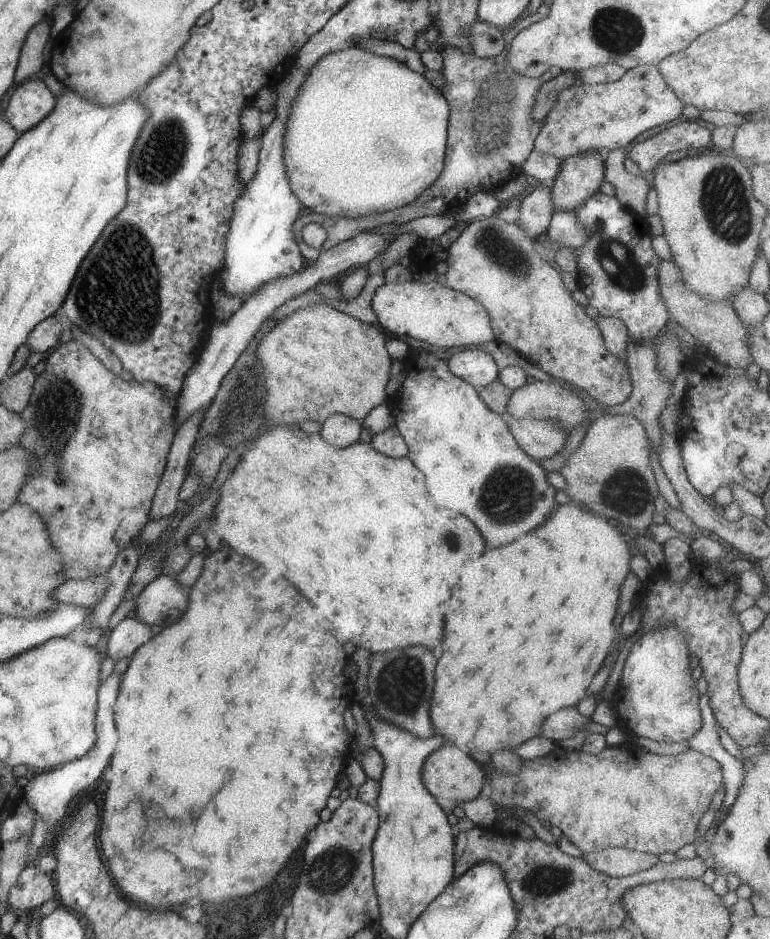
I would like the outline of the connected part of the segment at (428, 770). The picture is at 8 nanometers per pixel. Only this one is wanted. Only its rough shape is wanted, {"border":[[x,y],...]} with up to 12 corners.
{"border":[[444,743],[426,757],[426,788],[443,804],[486,793],[480,764]]}

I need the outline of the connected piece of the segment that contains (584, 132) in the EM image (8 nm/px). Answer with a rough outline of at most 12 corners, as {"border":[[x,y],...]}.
{"border":[[654,65],[560,91],[533,148],[623,148],[683,102]]}

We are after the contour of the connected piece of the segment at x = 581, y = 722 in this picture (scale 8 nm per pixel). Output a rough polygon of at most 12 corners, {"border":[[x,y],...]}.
{"border":[[576,706],[548,716],[538,735],[558,742],[574,736],[591,717]]}

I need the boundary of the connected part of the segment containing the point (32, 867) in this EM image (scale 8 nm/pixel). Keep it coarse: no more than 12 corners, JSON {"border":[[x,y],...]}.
{"border":[[31,862],[10,889],[8,903],[30,912],[57,899],[54,880]]}

